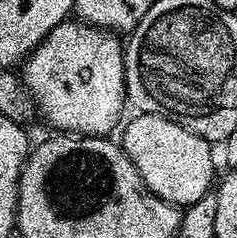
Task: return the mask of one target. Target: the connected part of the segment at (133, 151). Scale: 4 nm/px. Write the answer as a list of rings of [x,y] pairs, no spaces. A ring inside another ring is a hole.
[[[141,112],[133,117],[128,125],[123,125],[122,147],[130,162],[134,162],[138,174],[142,174],[142,182],[146,182],[158,198],[171,204],[187,206],[198,202],[198,198],[205,196],[214,184],[212,171],[216,164],[212,161],[213,145],[168,116]]]

